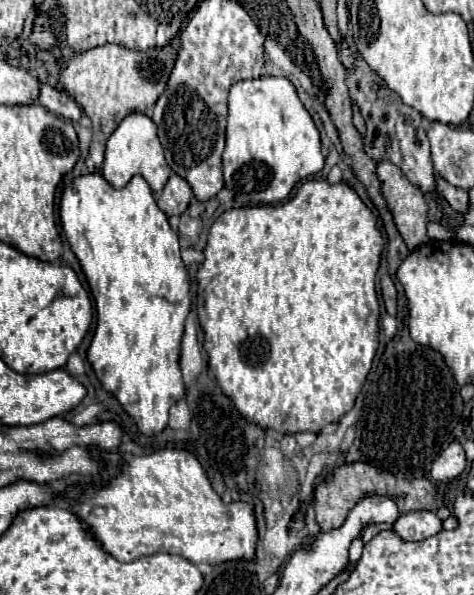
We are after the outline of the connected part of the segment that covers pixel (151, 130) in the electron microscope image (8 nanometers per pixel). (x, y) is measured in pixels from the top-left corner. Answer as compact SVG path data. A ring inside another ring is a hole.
M130 113L118 125L118 129L112 133L112 137L106 143L106 159L104 159L104 165L102 165L102 177L114 189L126 187L126 183L130 183L130 179L134 175L142 175L148 181L152 193L162 191L162 187L166 185L166 179L170 177L170 167L164 159L164 149L158 141L156 125L150 117L146 117L142 113Z

